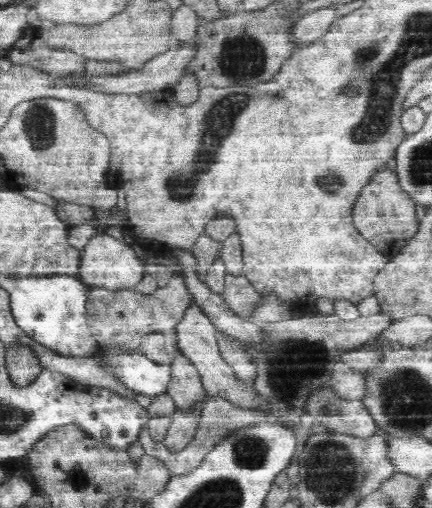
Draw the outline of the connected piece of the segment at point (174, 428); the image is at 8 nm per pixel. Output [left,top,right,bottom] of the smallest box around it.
[162,395,209,450]

